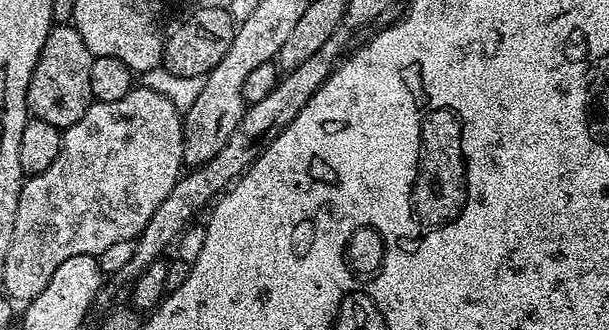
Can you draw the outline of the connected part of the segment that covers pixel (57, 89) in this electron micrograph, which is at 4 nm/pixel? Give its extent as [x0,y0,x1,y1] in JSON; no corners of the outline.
[27,24,95,131]

